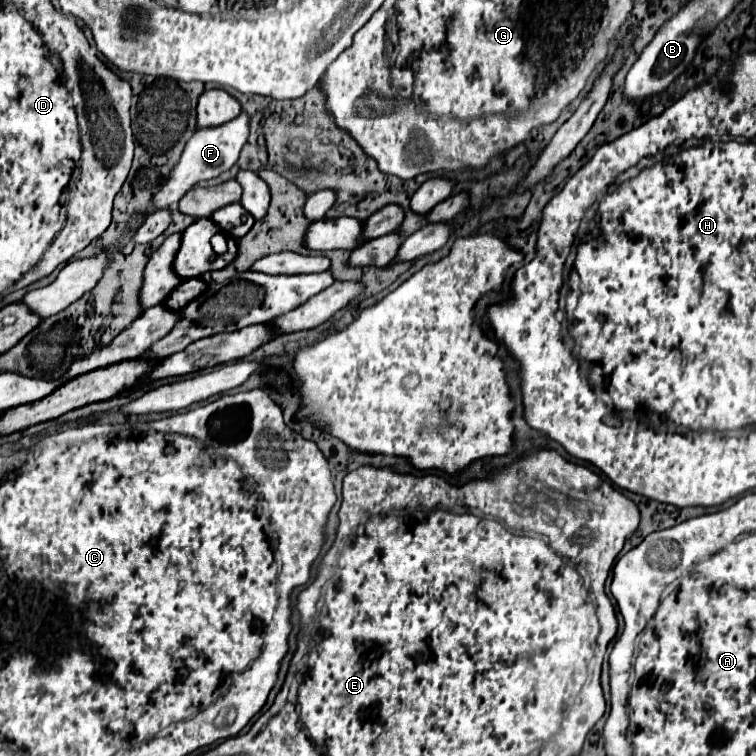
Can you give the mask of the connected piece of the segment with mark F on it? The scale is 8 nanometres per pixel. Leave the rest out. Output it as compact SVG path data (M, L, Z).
M240 112L234 120L222 124L222 126L214 126L214 128L198 128L196 134L188 140L182 158L178 160L178 164L174 166L174 170L170 172L168 180L164 182L164 186L160 188L160 192L154 198L154 208L152 210L162 210L162 208L174 208L178 204L178 200L198 182L202 180L210 180L216 178L218 174L230 170L236 160L238 154L242 150L242 146L246 144L250 136L250 114L248 112Z

